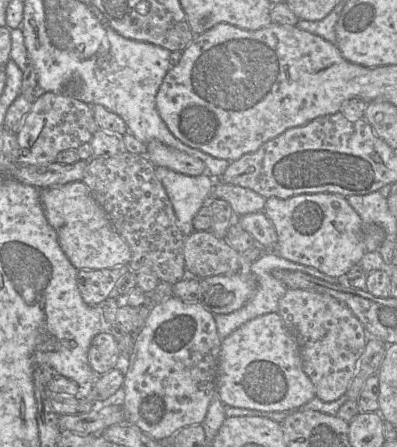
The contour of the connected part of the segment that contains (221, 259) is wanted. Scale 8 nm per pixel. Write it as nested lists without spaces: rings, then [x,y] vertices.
[[[194,230],[186,236],[184,260],[188,276],[198,279],[231,275],[240,270],[240,253],[210,231]]]

